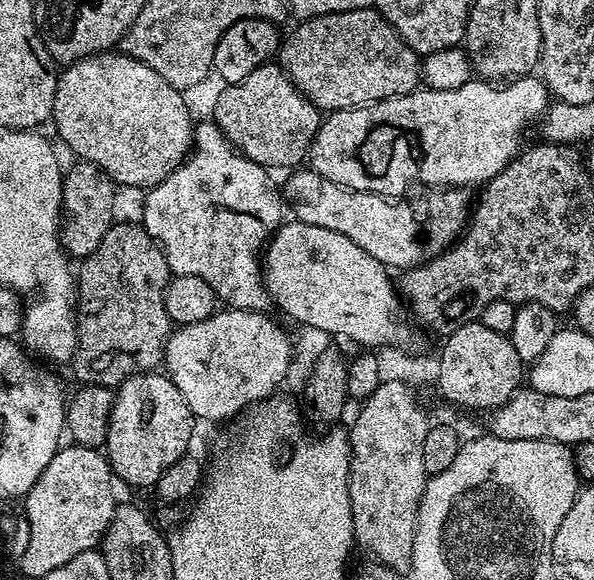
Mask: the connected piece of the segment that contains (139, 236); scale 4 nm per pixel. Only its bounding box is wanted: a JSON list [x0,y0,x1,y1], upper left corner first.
[72,222,172,390]

